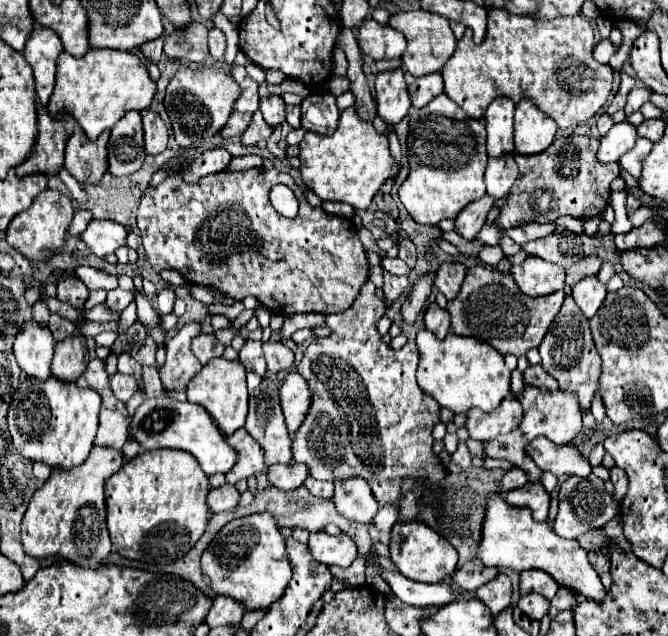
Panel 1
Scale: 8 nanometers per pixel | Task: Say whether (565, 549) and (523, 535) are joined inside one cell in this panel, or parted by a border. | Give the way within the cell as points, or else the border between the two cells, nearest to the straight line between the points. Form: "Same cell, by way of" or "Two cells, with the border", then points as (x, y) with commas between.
Same cell, by way of (545, 539)

